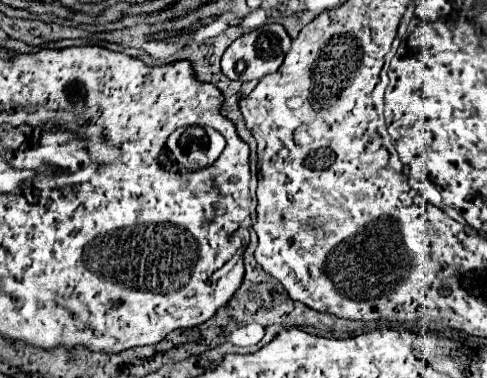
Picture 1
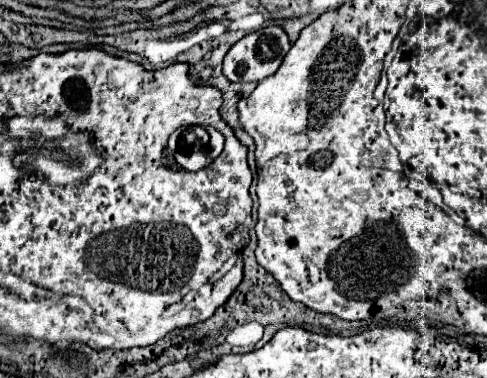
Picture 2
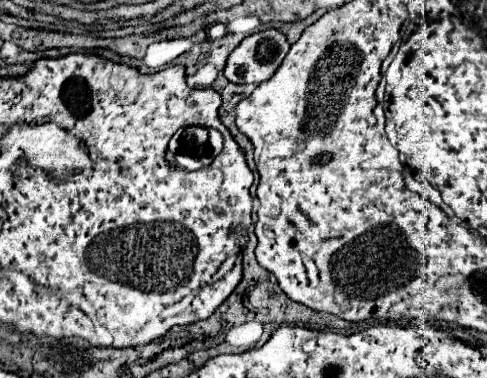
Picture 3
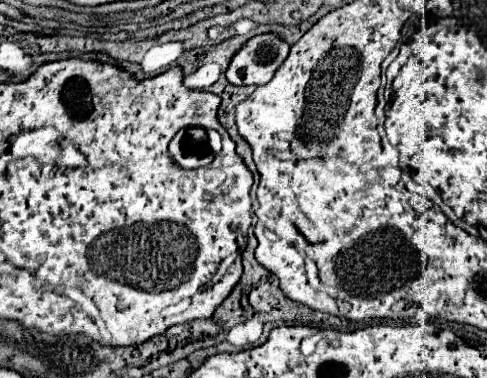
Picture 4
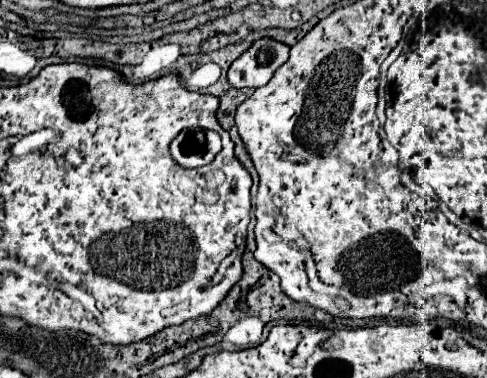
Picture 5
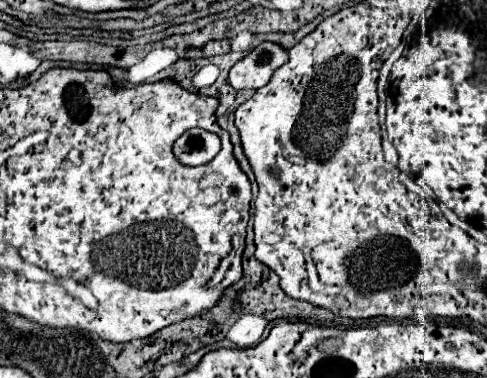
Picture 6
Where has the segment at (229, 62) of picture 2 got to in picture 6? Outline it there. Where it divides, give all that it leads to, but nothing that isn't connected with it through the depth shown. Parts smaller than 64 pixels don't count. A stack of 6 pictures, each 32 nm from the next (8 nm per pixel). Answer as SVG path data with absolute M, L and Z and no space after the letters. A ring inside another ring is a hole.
M262 42L254 46L242 60L238 60L228 74L228 82L236 88L254 88L268 84L274 70L288 60L288 50L274 42Z

